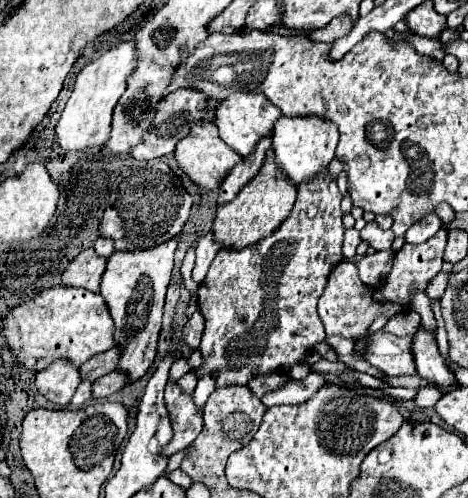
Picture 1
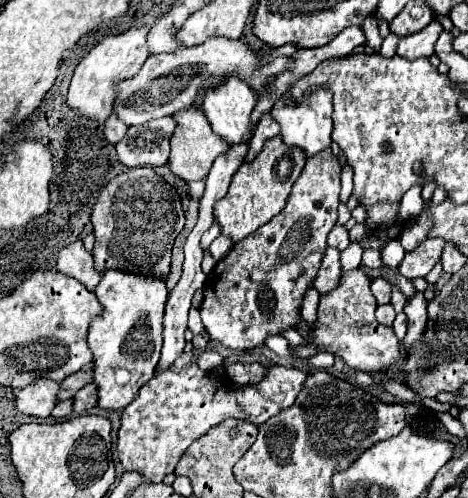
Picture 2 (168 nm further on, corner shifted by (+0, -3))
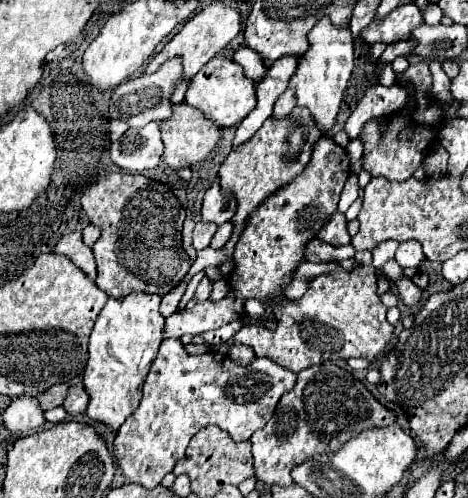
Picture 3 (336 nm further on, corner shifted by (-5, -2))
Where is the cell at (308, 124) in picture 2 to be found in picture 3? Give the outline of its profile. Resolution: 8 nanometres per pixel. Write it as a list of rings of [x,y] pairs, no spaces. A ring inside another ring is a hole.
[[[321,17],[311,33],[307,33],[309,49],[299,57],[299,65],[289,81],[289,87],[297,93],[297,105],[307,107],[317,121],[319,129],[325,133],[335,125],[343,95],[347,91],[347,83],[353,71],[355,45],[351,37],[349,25],[333,25],[329,17]]]

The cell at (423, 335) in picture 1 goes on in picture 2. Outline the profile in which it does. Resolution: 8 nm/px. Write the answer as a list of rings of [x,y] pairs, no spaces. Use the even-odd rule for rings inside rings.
[[[416,294],[414,298],[406,300],[406,306],[404,306],[404,314],[408,316],[408,332],[402,340],[402,346],[406,352],[410,352],[410,348],[422,338],[422,334],[426,332],[426,298],[424,294]]]

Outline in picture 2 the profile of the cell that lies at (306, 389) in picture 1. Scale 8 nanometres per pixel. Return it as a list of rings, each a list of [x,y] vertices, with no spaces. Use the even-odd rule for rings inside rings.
[[[182,354],[174,360],[174,366],[170,366],[164,372],[154,372],[152,380],[144,384],[138,392],[138,396],[122,410],[122,426],[118,430],[118,458],[124,466],[124,470],[138,470],[146,476],[148,482],[162,482],[162,478],[170,472],[174,472],[180,456],[188,450],[188,446],[204,436],[212,426],[220,424],[226,418],[242,418],[250,420],[254,424],[264,424],[268,418],[276,416],[284,408],[290,408],[294,404],[294,398],[298,398],[302,390],[302,382],[306,382],[308,372],[300,368],[286,368],[286,366],[272,366],[268,368],[268,376],[258,386],[236,386],[222,380],[212,380],[210,372],[204,372],[196,364],[196,356]]]

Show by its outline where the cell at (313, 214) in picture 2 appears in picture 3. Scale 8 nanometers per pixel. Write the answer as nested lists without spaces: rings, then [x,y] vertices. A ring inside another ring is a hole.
[[[321,137],[315,143],[311,161],[307,169],[295,181],[287,183],[279,193],[267,197],[255,213],[247,219],[247,229],[243,229],[239,241],[235,243],[235,271],[229,277],[229,295],[219,303],[195,303],[191,309],[177,311],[165,319],[163,337],[179,339],[185,333],[201,335],[211,329],[219,329],[229,321],[245,315],[245,301],[249,297],[257,301],[271,301],[283,295],[283,287],[289,285],[293,269],[303,261],[303,249],[309,239],[329,221],[331,213],[337,209],[341,189],[351,173],[349,155],[331,137]]]

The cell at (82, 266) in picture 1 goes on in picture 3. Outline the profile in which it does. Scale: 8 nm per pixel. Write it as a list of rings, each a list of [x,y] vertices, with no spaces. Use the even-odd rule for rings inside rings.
[[[73,231],[73,233],[67,233],[59,239],[57,247],[55,247],[55,253],[59,255],[67,255],[71,261],[75,261],[75,265],[79,265],[85,275],[93,281],[97,271],[95,271],[95,257],[93,257],[93,251],[91,247],[87,247],[83,241],[81,241],[81,231]]]

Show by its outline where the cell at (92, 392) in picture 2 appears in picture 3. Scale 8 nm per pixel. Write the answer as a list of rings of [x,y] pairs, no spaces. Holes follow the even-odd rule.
[[[77,381],[77,383],[73,383],[69,387],[69,393],[67,393],[65,401],[63,401],[63,409],[69,415],[79,415],[79,413],[83,413],[87,409],[87,403],[89,403],[89,395],[87,395],[83,383]]]

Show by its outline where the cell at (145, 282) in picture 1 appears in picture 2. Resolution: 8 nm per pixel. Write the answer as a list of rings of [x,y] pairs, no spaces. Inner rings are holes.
[[[106,270],[94,294],[104,306],[102,318],[96,318],[88,332],[88,344],[94,354],[94,384],[100,390],[98,406],[122,410],[154,376],[162,348],[162,310],[168,296],[166,280],[158,276],[136,276],[124,270]]]

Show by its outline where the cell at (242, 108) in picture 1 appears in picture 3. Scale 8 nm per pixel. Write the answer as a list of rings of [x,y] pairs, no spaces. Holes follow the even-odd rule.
[[[219,55],[219,57],[213,57],[191,79],[189,89],[185,93],[185,103],[201,109],[217,127],[231,127],[231,125],[243,121],[243,117],[247,117],[247,113],[251,113],[251,109],[255,109],[255,103],[257,103],[255,83],[245,77],[243,67],[239,63],[235,63],[233,59],[229,59],[225,55]]]

